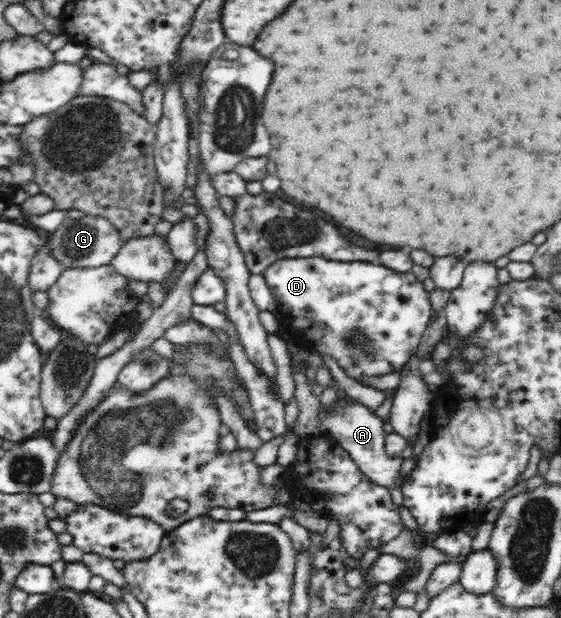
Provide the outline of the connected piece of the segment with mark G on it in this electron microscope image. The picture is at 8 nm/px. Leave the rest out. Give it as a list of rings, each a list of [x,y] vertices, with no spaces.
[[[93,215],[80,219],[66,218],[57,230],[51,233],[47,241],[50,244],[52,256],[58,258],[64,268],[71,268],[74,265],[93,268],[110,264],[124,242],[120,240],[120,231],[116,230],[114,222],[110,222],[106,216]]]

